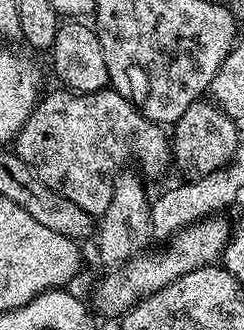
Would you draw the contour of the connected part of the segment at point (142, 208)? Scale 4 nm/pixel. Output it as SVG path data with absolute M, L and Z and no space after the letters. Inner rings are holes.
M125 168L118 173L113 182L111 204L107 204L105 213L100 215L99 225L91 237L83 242L83 262L86 267L100 272L115 270L128 262L136 254L146 249L145 241L150 241L149 228L150 199L145 199L145 186L142 175L136 169ZM142 182L142 183L141 183Z

